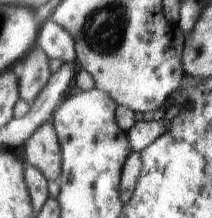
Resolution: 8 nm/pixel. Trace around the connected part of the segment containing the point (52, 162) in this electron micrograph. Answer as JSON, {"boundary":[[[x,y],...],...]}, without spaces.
{"boundary":[[[52,120],[42,123],[36,131],[30,136],[30,139],[24,144],[24,159],[29,166],[43,172],[48,180],[56,181],[62,177],[62,141],[55,130],[55,124]]]}

